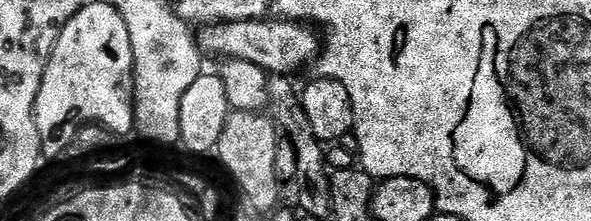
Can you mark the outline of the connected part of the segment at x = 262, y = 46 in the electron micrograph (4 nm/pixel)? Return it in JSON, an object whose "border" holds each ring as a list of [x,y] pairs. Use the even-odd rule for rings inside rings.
{"border":[[[268,17],[237,23],[214,23],[201,31],[204,32],[199,32],[198,42],[205,56],[220,55],[221,60],[250,61],[250,65],[258,65],[264,72],[287,77],[292,75],[291,71],[306,66],[308,62],[309,66],[319,56],[322,46],[321,36],[309,24],[273,21]]]}

